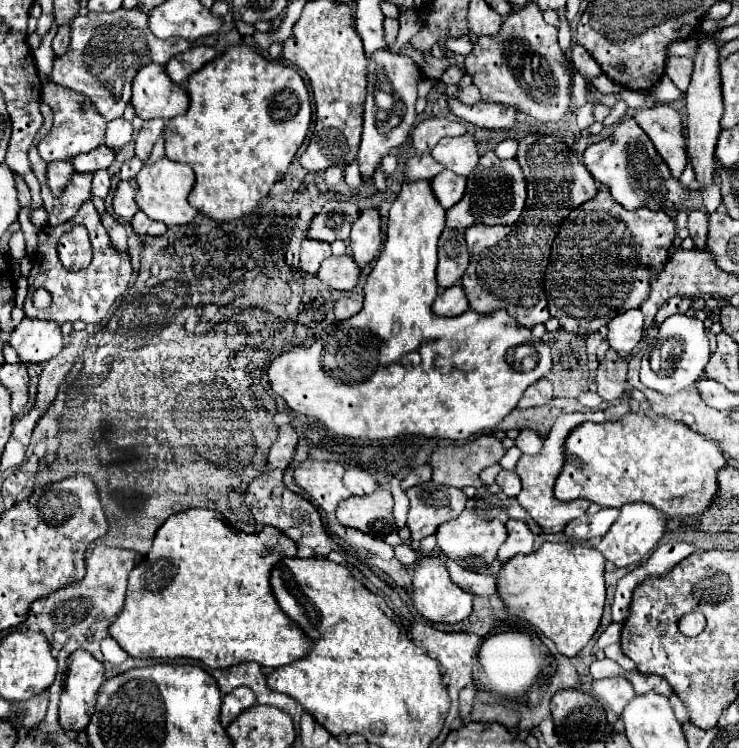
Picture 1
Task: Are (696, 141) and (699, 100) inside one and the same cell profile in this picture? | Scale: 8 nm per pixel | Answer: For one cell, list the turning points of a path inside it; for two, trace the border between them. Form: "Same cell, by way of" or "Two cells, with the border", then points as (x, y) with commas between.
Same cell, by way of (694, 121)

